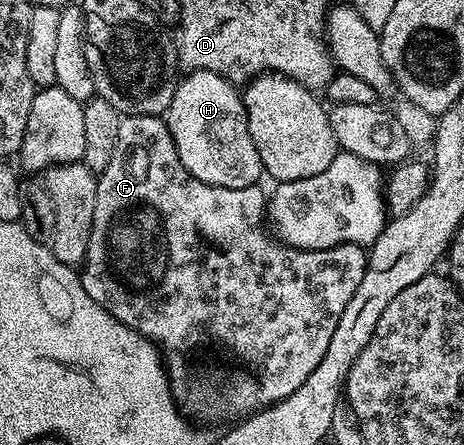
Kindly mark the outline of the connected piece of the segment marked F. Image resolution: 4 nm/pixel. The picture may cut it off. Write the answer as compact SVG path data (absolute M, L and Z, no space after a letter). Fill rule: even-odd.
M131 114L131 115L128 115L128 116L125 116L125 117L122 117L122 120L121 120L121 123L120 123L120 124L119 124L119 140L118 140L118 141L117 141L117 143L116 143L116 144L115 144L115 152L114 152L114 153L113 153L113 155L112 155L112 156L111 156L111 160L110 160L110 161L109 161L109 163L108 163L108 164L107 164L107 168L106 168L106 169L105 169L105 170L102 170L102 171L100 171L100 174L99 174L99 177L98 177L98 179L97 179L97 195L96 195L96 196L95 196L95 216L94 216L94 217L93 217L93 223L92 223L92 224L91 224L91 240L90 240L90 241L89 241L89 243L88 243L88 244L87 244L87 256L86 256L86 257L85 257L85 261L84 261L84 263L83 263L83 265L82 265L82 266L81 266L81 267L80 267L80 270L79 270L79 273L80 273L80 275L81 275L81 283L82 283L82 284L83 284L83 288L84 288L84 289L85 289L85 291L86 291L86 292L87 292L87 296L91 296L91 300L95 300L95 304L99 304L99 305L100 305L100 306L101 306L101 307L103 307L103 309L104 309L104 310L106 310L106 312L108 312L108 313L109 313L109 314L110 314L110 315L111 315L111 316L115 316L115 320L119 320L119 321L120 321L120 322L122 322L122 323L123 323L123 324L127 324L127 328L131 328L131 329L132 329L132 330L137 330L137 331L139 331L139 332L140 332L140 333L141 333L141 334L142 334L142 335L143 335L143 337L145 337L145 338L148 338L148 339L149 339L149 341L150 341L150 342L152 342L152 343L154 343L154 344L156 344L156 345L157 345L157 346L158 346L158 347L160 347L160 349L161 349L161 350L162 350L162 351L164 351L164 353L165 353L165 354L166 354L166 355L167 355L167 377L168 377L168 380L169 380L169 389L170 389L170 390L172 390L172 392L173 392L173 401L174 401L174 402L176 402L176 403L177 403L177 405L178 405L178 407L179 407L179 409L180 409L180 411L181 411L181 413L182 413L182 414L184 414L184 415L186 415L186 416L194 416L194 415L193 415L193 414L202 414L202 416L203 416L203 417L205 417L205 418L221 418L221 417L223 417L223 416L224 416L224 414L229 414L229 413L231 413L231 412L232 412L232 410L245 410L245 411L244 411L244 412L256 412L256 411L258 411L258 410L260 410L260 409L262 409L262 408L264 408L264 407L266 407L266 406L270 406L270 405L272 405L272 404L273 404L273 403L274 403L274 402L278 402L278 401L279 401L279 400L283 400L283 399L284 399L284 398L286 398L286 397L287 397L287 396L291 396L291 392L295 392L295 391L296 391L296 390L297 390L297 389L298 389L298 388L300 388L300 386L301 386L301 385L302 385L302 384L303 384L303 380L307 380L307 376L311 376L311 372L315 372L315 368L319 368L319 364L320 364L320 363L321 363L321 361L322 361L322 360L323 360L323 356L324 356L324 355L325 355L325 353L326 353L326 352L327 352L327 344L331 344L331 336L332 336L332 335L333 335L333 334L334 334L334 333L335 333L335 324L339 324L339 316L343 316L343 308L347 308L347 304L348 304L348 303L349 303L349 301L350 301L350 300L351 300L351 296L355 296L355 292L356 292L356 291L357 291L357 289L358 289L358 288L359 288L359 284L360 284L360 283L361 283L361 281L362 281L362 280L363 280L363 276L364 276L364 275L365 275L365 268L366 268L366 265L367 265L367 254L366 254L366 251L365 251L365 250L364 250L364 249L362 249L362 247L360 247L360 246L355 246L355 245L353 245L353 243L352 243L352 242L342 242L342 243L341 243L341 245L340 245L340 246L338 246L338 247L336 247L336 250L335 250L335 254L338 254L338 258L337 258L337 262L336 262L336 260L335 260L335 259L333 259L333 258L329 258L329 257L333 257L333 256L325 256L325 257L323 257L323 254L322 254L322 251L319 251L319 250L299 250L299 249L297 249L297 247L295 247L295 246L287 246L287 245L284 245L284 244L282 244L282 243L281 243L281 242L280 242L280 241L277 241L277 240L272 240L272 241L273 241L273 242L265 242L265 236L264 236L264 234L263 234L263 230L262 230L262 228L261 228L261 218L262 218L262 222L263 222L263 217L264 217L264 216L265 216L265 215L266 215L266 212L267 212L267 194L266 194L266 191L264 191L264 192L263 192L263 191L261 191L261 189L262 189L262 187L261 187L261 186L260 186L260 185L256 185L256 186L248 186L248 187L247 187L247 188L223 188L223 187L222 187L222 186L212 186L212 185L211 185L211 184L207 184L207 183L206 183L206 182L204 182L204 181L203 181L203 180L199 180L199 179L198 179L198 178L196 178L196 177L195 177L195 176L191 176L191 172L187 172L187 168L183 168L183 160L179 160L179 152L178 152L178 151L177 151L177 149L176 149L176 148L175 148L175 140L171 140L171 132L170 132L170 131L169 131L169 129L168 129L168 128L167 128L167 124L166 124L166 123L165 123L165 120L164 120L164 117L161 117L161 116L158 116L158 115L156 115L156 114ZM204 338L209 338L209 350L210 350L210 352L211 352L211 353L213 353L213 354L214 354L214 356L215 356L215 357L217 357L217 358L226 358L226 360L227 360L227 361L229 361L229 362L238 362L238 364L239 364L239 365L241 365L241 366L225 366L225 367L223 367L223 368L222 368L222 370L221 370L221 379L219 379L219 380L218 380L218 382L205 382L205 383L203 383L203 384L202 384L202 386L201 386L201 378L200 378L200 376L199 376L199 375L197 375L197 374L193 374L193 375L191 375L191 376L190 376L190 378L189 378L189 361L191 361L191 360L192 360L192 358L193 358L193 353L195 353L195 352L196 352L196 350L197 350L197 349L199 349L199 348L200 348L200 346L201 346L201 341L203 341L203 340L204 340Z

